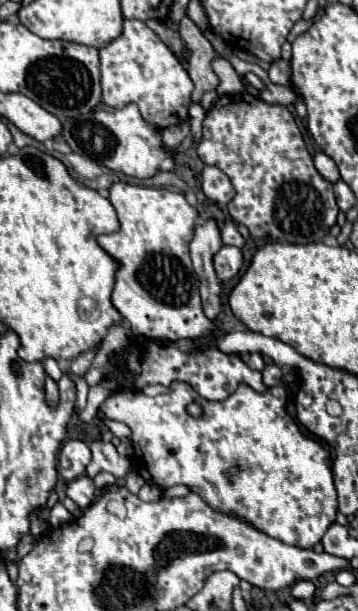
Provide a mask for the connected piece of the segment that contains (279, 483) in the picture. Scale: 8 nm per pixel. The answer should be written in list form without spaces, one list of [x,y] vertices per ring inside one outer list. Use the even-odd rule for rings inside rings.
[[[174,382],[170,386],[170,392],[168,394],[160,394],[160,396],[154,396],[154,398],[150,398],[150,396],[146,396],[142,392],[136,392],[136,390],[116,392],[116,394],[112,394],[100,406],[100,410],[104,412],[106,418],[118,420],[118,422],[124,422],[126,426],[130,426],[130,430],[132,430],[132,446],[134,446],[134,464],[136,464],[138,474],[148,484],[156,484],[162,490],[166,490],[170,486],[176,486],[176,484],[184,484],[192,492],[196,492],[214,510],[224,512],[224,514],[238,514],[238,516],[246,518],[248,522],[252,522],[260,532],[264,532],[264,534],[268,534],[268,536],[272,536],[276,540],[282,540],[284,544],[298,546],[298,548],[312,548],[314,544],[318,544],[322,540],[322,536],[328,530],[328,526],[336,520],[336,508],[338,508],[338,504],[336,504],[336,492],[334,492],[334,480],[332,480],[332,460],[330,460],[330,454],[324,450],[322,442],[316,440],[316,438],[312,438],[312,436],[308,436],[308,434],[304,434],[300,430],[300,426],[286,414],[284,402],[286,402],[286,394],[284,394],[284,388],[282,386],[274,386],[274,388],[268,388],[264,394],[258,394],[250,386],[240,384],[236,388],[236,392],[232,396],[228,396],[224,402],[208,402],[198,392],[194,392],[192,386],[188,386],[186,382]],[[190,402],[200,404],[202,416],[190,416],[188,414],[186,408],[188,408]]]

